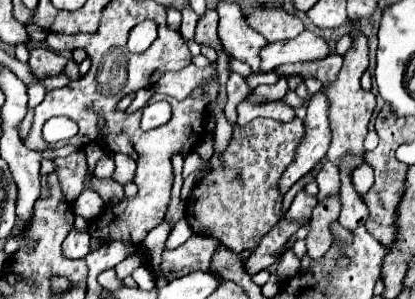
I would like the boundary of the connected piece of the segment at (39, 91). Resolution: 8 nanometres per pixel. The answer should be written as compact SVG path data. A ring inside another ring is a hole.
M35 84L35 86L27 86L27 94L29 94L29 108L35 108L37 104L43 102L45 98L45 88Z

